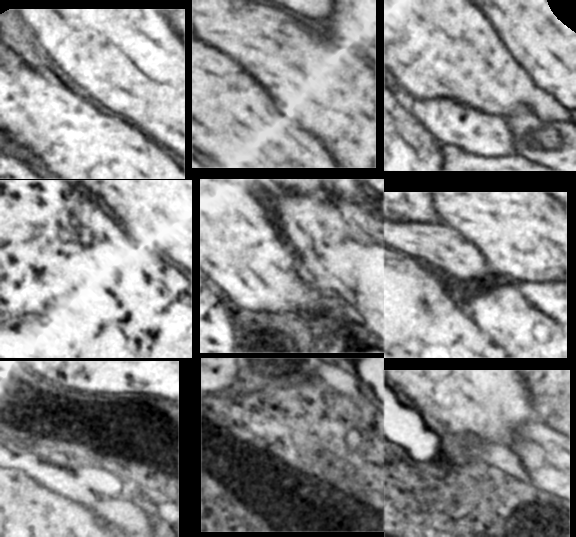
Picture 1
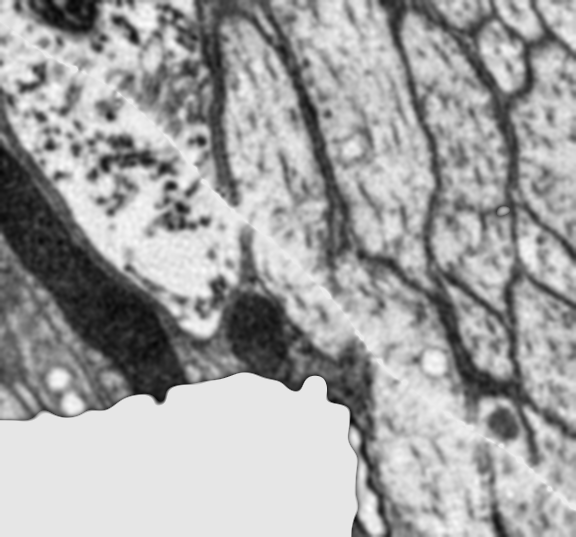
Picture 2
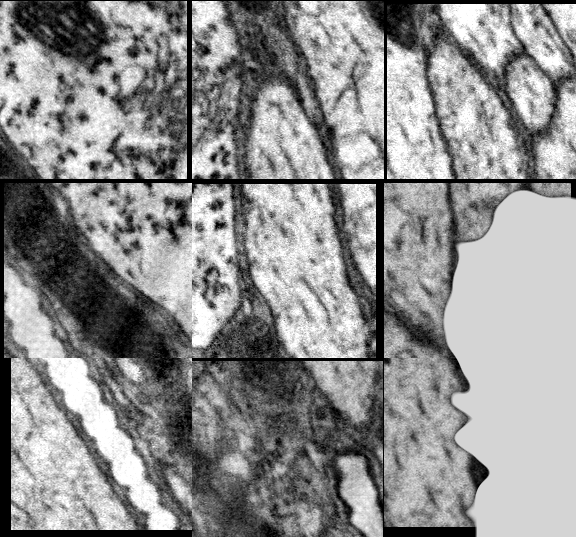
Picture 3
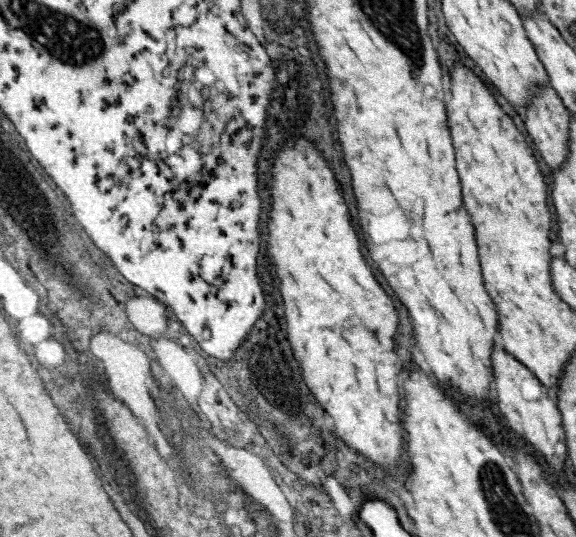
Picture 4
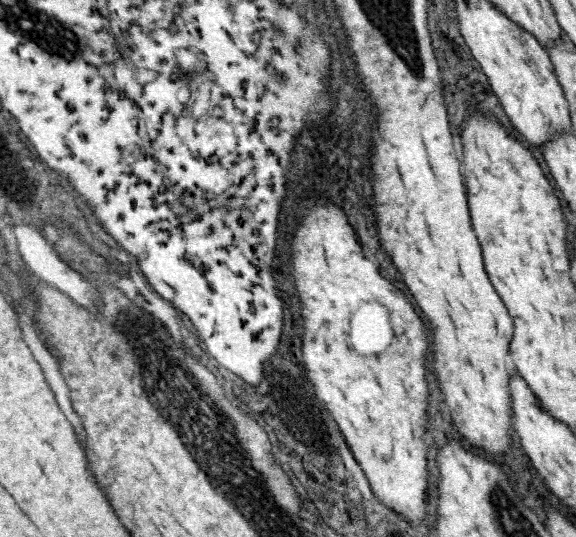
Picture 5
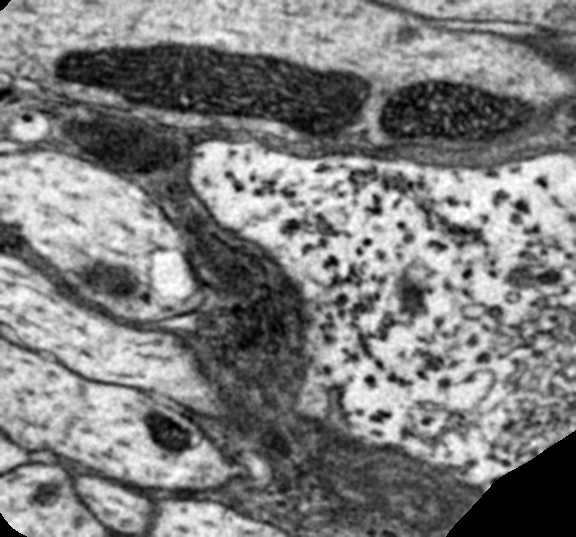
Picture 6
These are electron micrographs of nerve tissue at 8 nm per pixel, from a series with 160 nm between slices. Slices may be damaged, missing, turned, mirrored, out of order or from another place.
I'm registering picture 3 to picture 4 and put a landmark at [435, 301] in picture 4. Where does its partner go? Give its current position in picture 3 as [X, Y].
[429, 305]

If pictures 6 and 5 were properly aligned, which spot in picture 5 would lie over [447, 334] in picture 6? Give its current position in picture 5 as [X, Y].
[238, 85]

